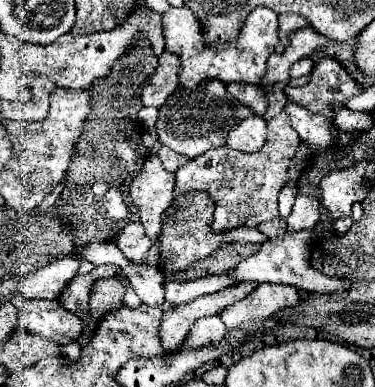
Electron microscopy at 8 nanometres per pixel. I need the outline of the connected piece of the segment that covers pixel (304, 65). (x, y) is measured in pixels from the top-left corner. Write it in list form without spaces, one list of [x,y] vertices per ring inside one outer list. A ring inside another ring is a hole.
[[[299,60],[299,62],[295,62],[295,64],[291,66],[289,76],[291,76],[291,78],[299,78],[299,76],[303,76],[303,74],[309,74],[311,68],[313,68],[313,60]]]

